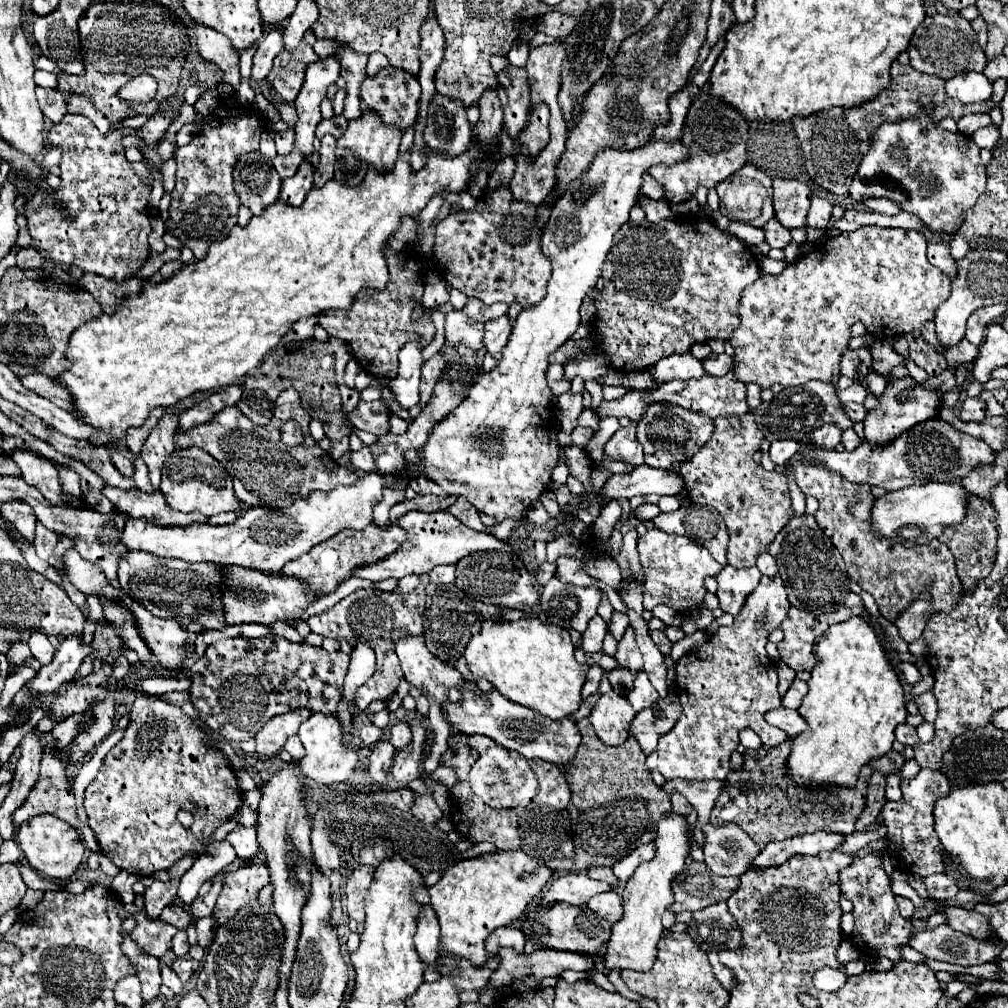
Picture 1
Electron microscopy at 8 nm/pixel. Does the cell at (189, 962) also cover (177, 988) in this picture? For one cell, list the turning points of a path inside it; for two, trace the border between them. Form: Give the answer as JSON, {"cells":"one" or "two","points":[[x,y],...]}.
{"cells":"two","points":[[170,967],[173,968],[173,971],[179,976],[179,979],[181,979],[181,981],[184,984]]}

